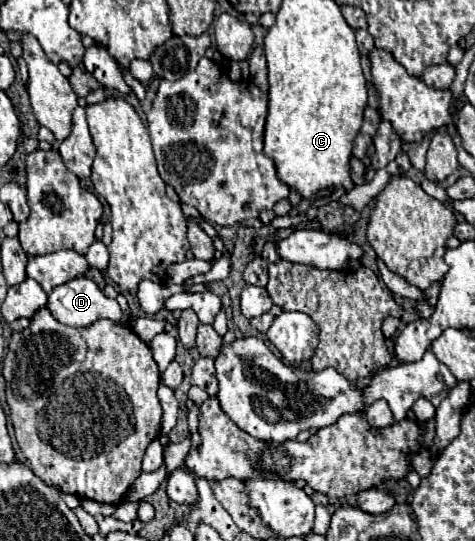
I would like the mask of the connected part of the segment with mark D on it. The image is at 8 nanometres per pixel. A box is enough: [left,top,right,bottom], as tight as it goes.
[47,278,127,328]

